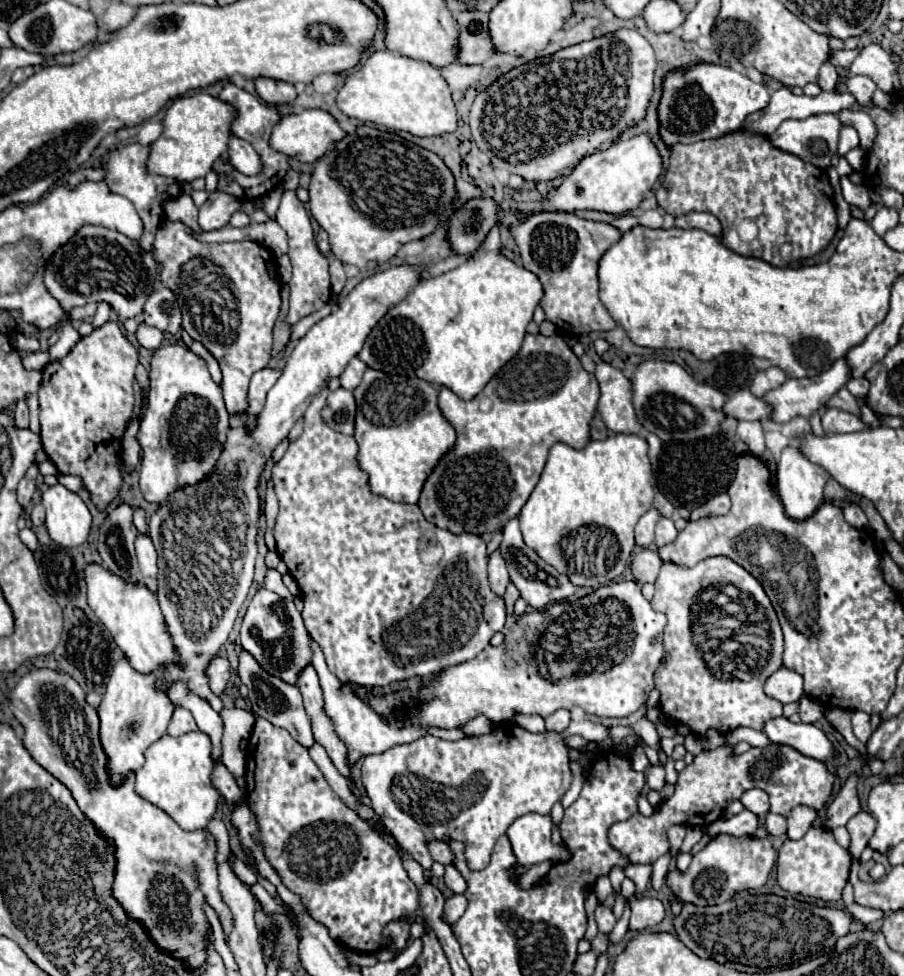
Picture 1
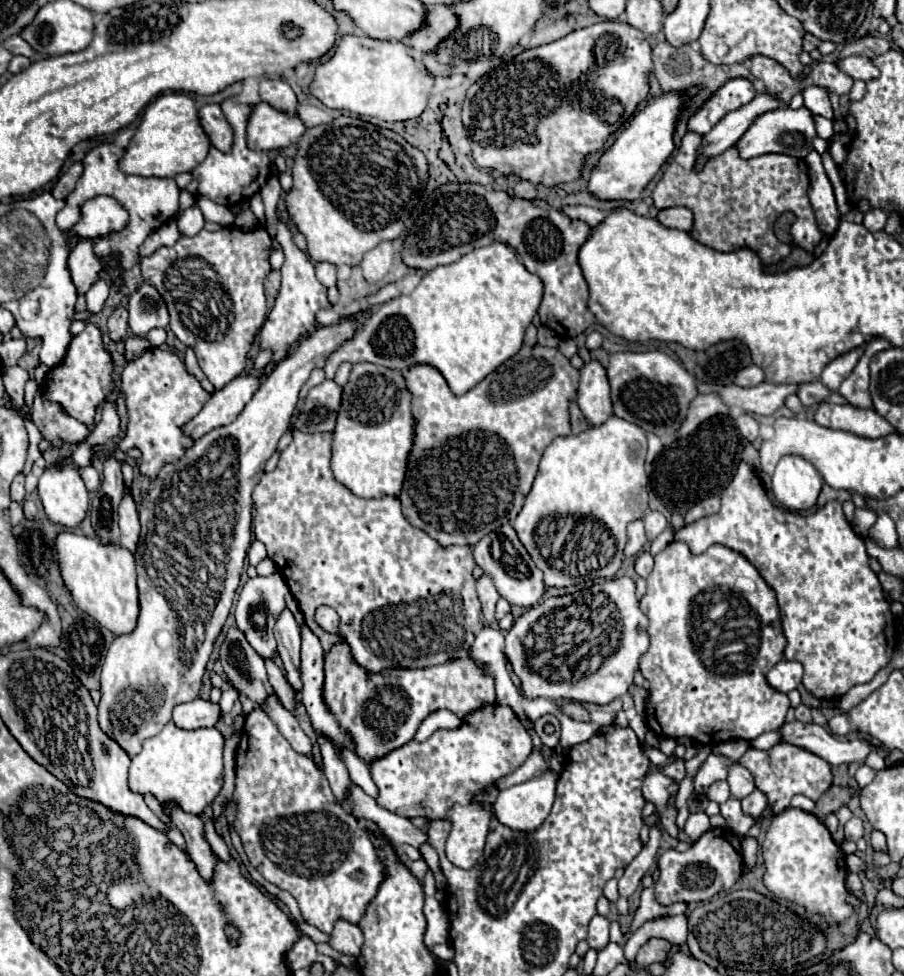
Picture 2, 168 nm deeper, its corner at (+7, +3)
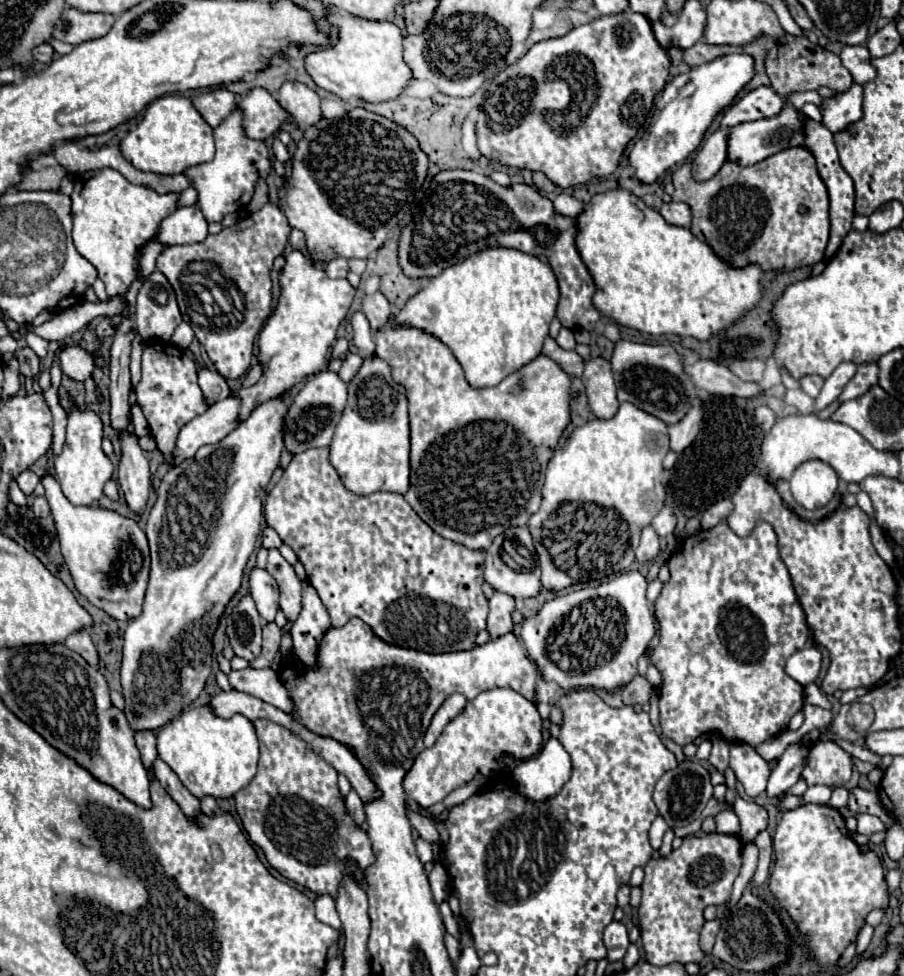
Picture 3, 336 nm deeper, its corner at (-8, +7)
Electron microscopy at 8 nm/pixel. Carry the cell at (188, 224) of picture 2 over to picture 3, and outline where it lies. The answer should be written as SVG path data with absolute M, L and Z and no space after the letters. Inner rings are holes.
M184 206L176 210L176 214L170 214L160 224L158 240L172 246L172 244L192 244L202 242L208 236L208 222L204 214L200 214L200 208Z

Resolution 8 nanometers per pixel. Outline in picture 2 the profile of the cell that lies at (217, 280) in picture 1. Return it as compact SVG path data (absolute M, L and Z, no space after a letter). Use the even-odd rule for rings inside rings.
M259 194L251 198L253 214L257 216L259 224L253 230L241 230L237 226L225 226L217 232L201 230L193 238L179 238L175 246L159 248L153 256L141 260L141 276L147 284L155 286L157 292L163 296L171 322L171 332L189 348L193 348L197 362L209 382L219 390L221 386L229 384L233 378L237 378L249 358L247 352L255 340L255 334L263 326L267 318L267 302L265 302L265 288L263 278L271 272L269 254L273 250L273 238L265 224L265 210L263 200Z

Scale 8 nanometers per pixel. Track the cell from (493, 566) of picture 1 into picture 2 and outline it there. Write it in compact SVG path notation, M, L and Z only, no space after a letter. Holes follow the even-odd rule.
M481 576L479 582L477 582L477 596L479 596L479 602L481 602L481 608L483 608L483 616L485 616L485 624L491 626L495 622L495 604L499 600L499 594L491 582L489 576Z

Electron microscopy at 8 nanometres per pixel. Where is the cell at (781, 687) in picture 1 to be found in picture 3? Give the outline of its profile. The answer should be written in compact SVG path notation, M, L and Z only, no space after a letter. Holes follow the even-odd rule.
M806 646L804 650L794 652L786 662L786 674L794 678L798 684L808 686L820 674L820 652L814 646Z

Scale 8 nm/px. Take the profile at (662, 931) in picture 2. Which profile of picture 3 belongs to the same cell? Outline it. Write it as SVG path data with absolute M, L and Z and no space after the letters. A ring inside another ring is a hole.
M708 920L708 922L702 926L702 932L700 932L700 948L702 948L706 954L710 954L712 946L714 946L714 938L716 938L718 926L720 926L720 920Z

